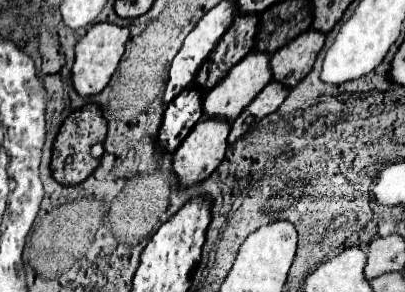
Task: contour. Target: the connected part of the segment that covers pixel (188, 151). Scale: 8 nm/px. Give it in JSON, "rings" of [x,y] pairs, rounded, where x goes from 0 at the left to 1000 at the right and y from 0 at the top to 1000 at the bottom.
{"rings":[[[501,401],[472,442],[472,455],[452,476],[452,490],[442,497],[442,510],[427,531],[427,586],[442,606],[452,640],[516,606],[541,572],[541,558],[551,551],[556,517],[565,503],[565,490],[560,490],[565,442],[570,442],[570,414],[536,414],[536,401]]]}

